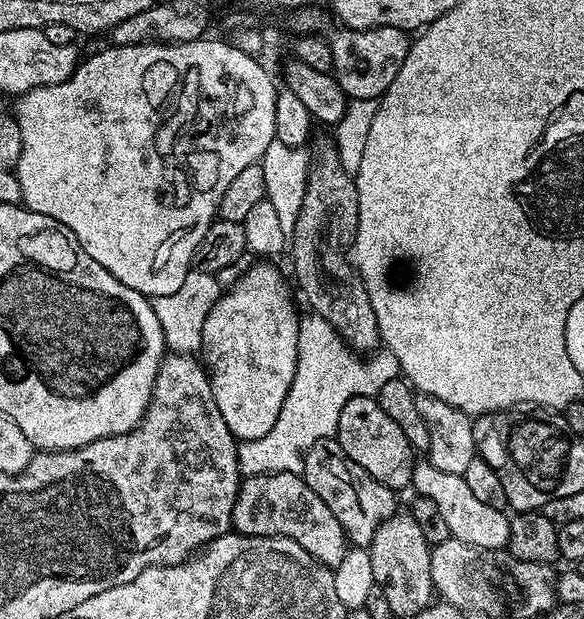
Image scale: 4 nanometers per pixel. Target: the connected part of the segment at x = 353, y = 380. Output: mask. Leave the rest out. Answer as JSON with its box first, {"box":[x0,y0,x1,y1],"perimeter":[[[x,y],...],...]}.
{"box":[239,312,401,476],"perimeter":[[[311,312],[303,315],[297,328],[297,366],[292,386],[272,430],[262,438],[239,443],[239,471],[246,476],[264,473],[301,475],[307,450],[316,441],[337,435],[340,413],[349,398],[377,397],[384,384],[400,375],[401,368],[392,350],[383,347],[374,355],[363,358],[347,347],[326,319]]]}

